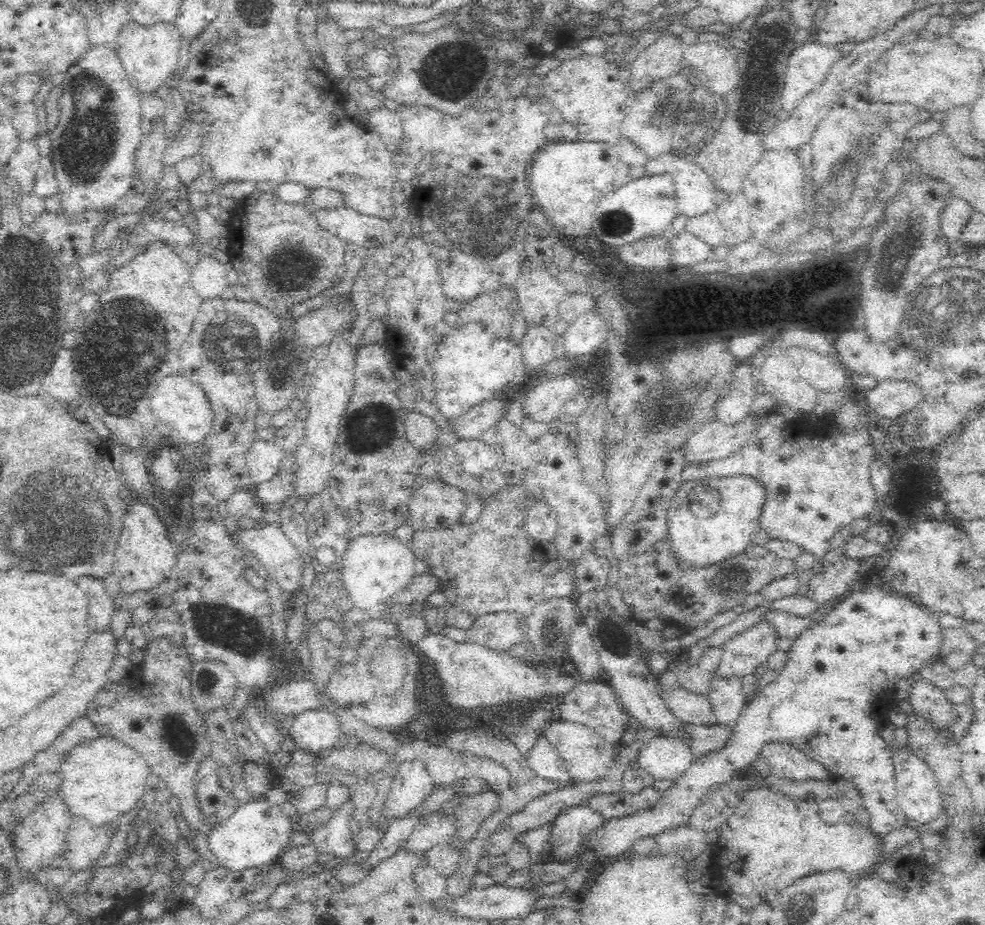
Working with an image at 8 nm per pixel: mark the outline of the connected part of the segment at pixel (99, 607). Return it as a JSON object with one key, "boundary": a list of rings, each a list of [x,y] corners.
{"boundary":[[[83,576],[75,582],[82,588],[89,601],[88,628],[98,633],[106,632],[111,624],[116,606],[107,593],[103,580],[93,580],[92,577]]]}

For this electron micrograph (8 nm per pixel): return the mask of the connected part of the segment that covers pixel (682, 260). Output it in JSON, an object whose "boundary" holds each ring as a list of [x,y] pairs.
{"boundary":[[[684,231],[669,238],[671,262],[678,266],[690,266],[706,262],[712,256],[712,248],[706,246],[695,234]]]}

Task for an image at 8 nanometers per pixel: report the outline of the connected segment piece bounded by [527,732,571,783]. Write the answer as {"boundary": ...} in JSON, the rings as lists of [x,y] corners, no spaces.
{"boundary":[[[544,732],[538,734],[536,743],[527,753],[527,761],[530,768],[539,777],[541,776],[554,782],[571,783],[561,753],[554,744],[544,737]]]}

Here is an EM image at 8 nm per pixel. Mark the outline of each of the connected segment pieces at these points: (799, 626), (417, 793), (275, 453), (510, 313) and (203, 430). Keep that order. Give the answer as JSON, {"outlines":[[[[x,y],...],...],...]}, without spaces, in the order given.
{"outlines":[[[[820,607],[811,616],[804,618],[796,617],[788,612],[778,612],[778,610],[770,610],[762,616],[761,622],[768,622],[775,630],[778,638],[782,640],[782,644],[791,643],[805,629],[812,627],[821,618]]],[[[419,759],[401,763],[399,771],[393,777],[390,792],[383,802],[382,813],[387,820],[392,823],[414,809],[425,806],[426,796],[432,791],[432,782],[425,764]]],[[[258,439],[248,449],[246,464],[254,485],[269,481],[278,471],[285,453],[272,441]]],[[[515,284],[482,292],[476,298],[461,304],[461,309],[456,312],[458,314],[456,327],[461,328],[470,322],[480,322],[494,337],[511,338],[516,298]]],[[[166,376],[160,380],[158,384],[158,390],[152,394],[152,410],[154,414],[174,426],[176,430],[184,432],[186,430],[186,440],[188,442],[202,442],[208,438],[209,432],[212,430],[212,410],[210,410],[210,402],[206,398],[206,394],[202,392],[202,388],[196,384],[192,384],[188,378],[182,378],[182,376]]]]}

